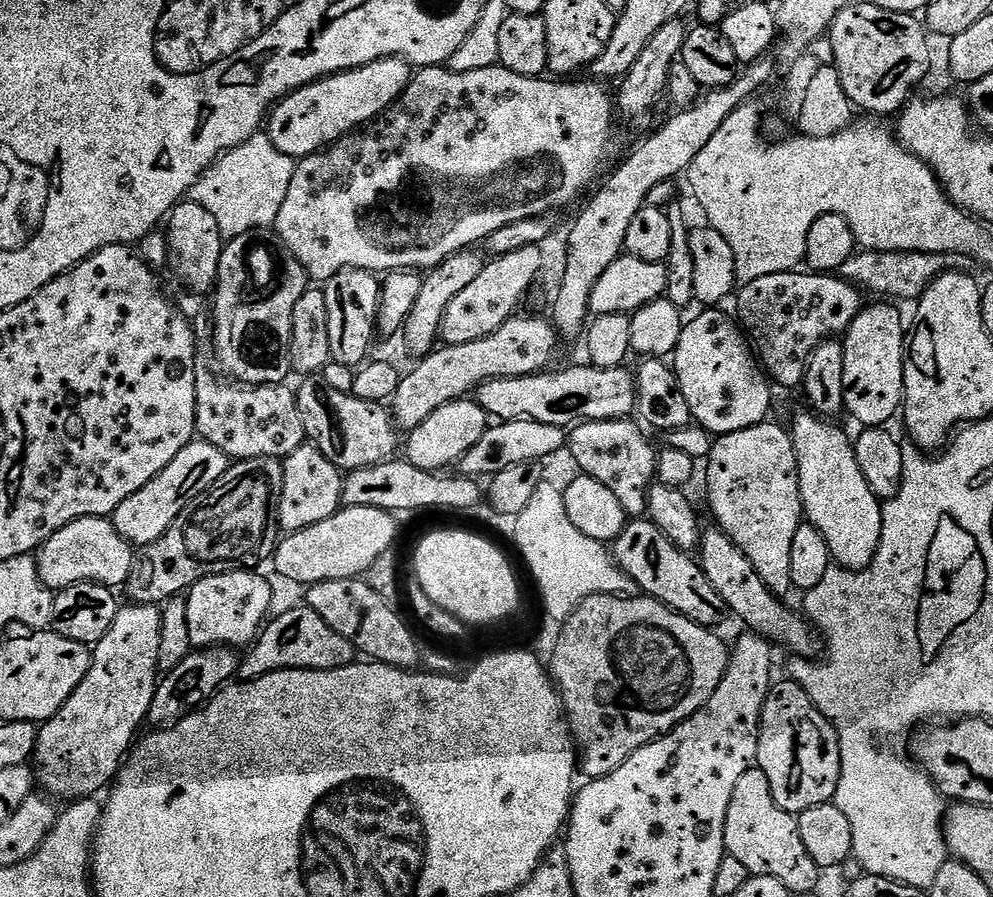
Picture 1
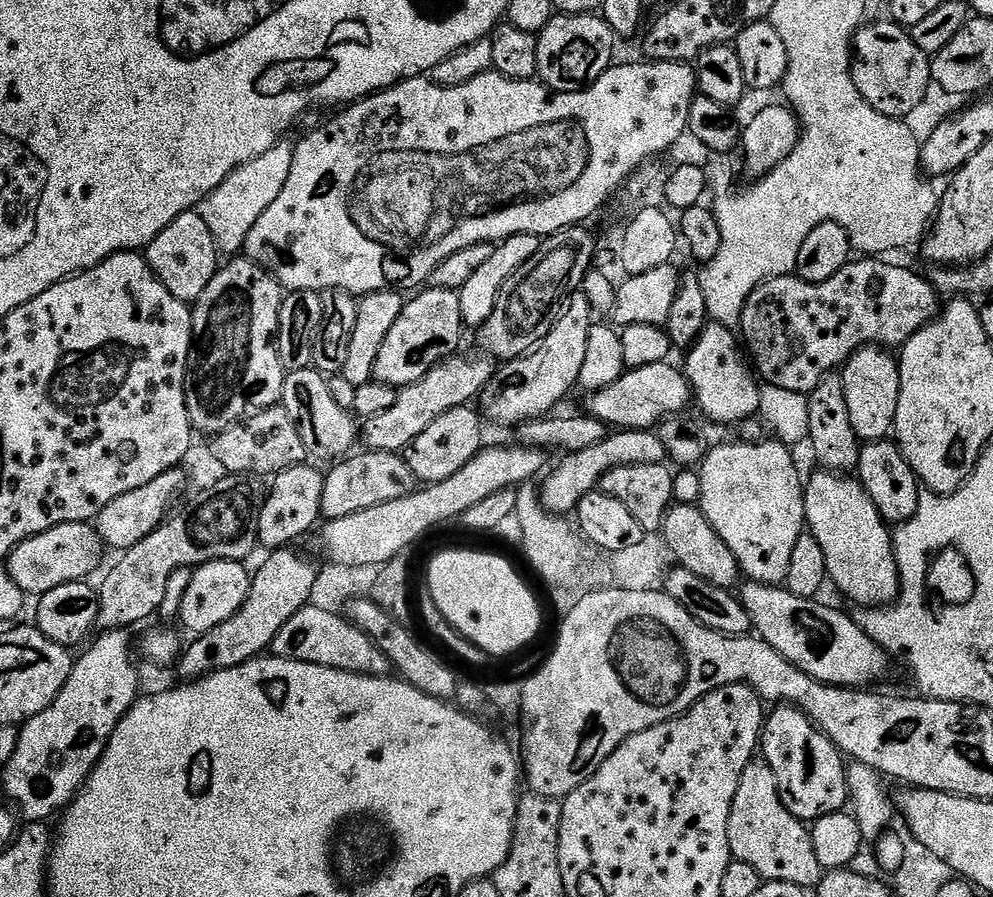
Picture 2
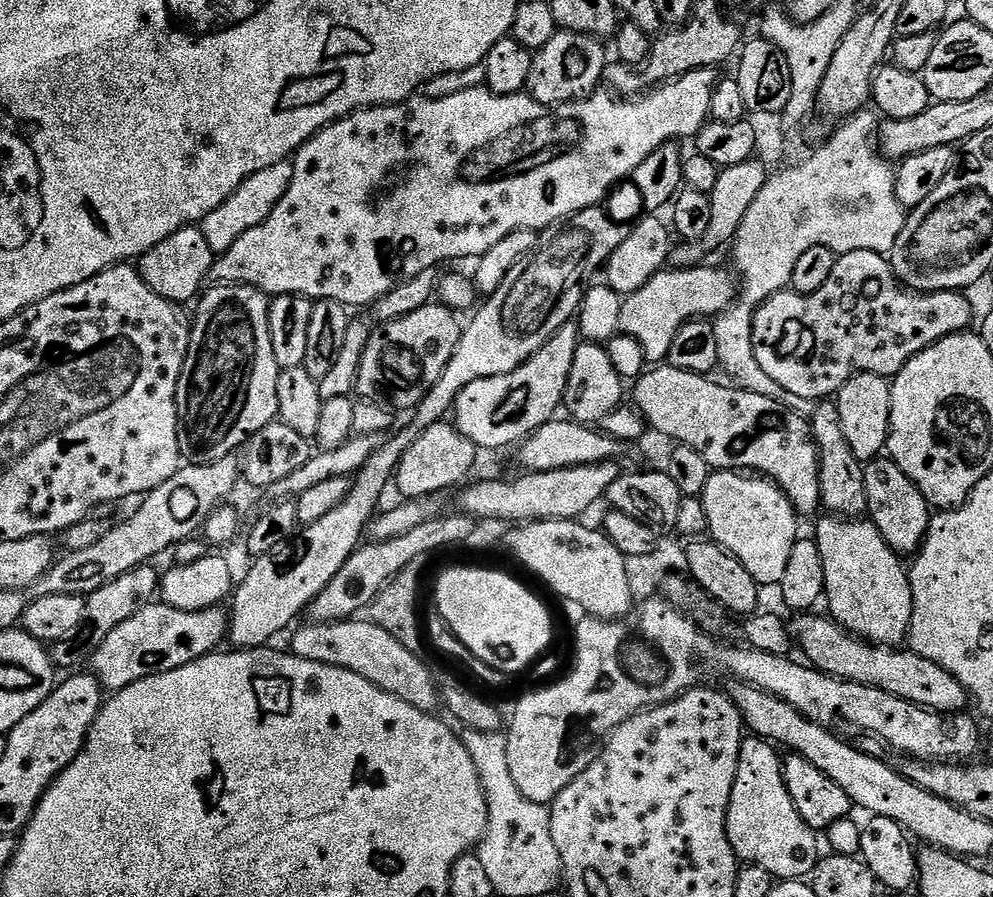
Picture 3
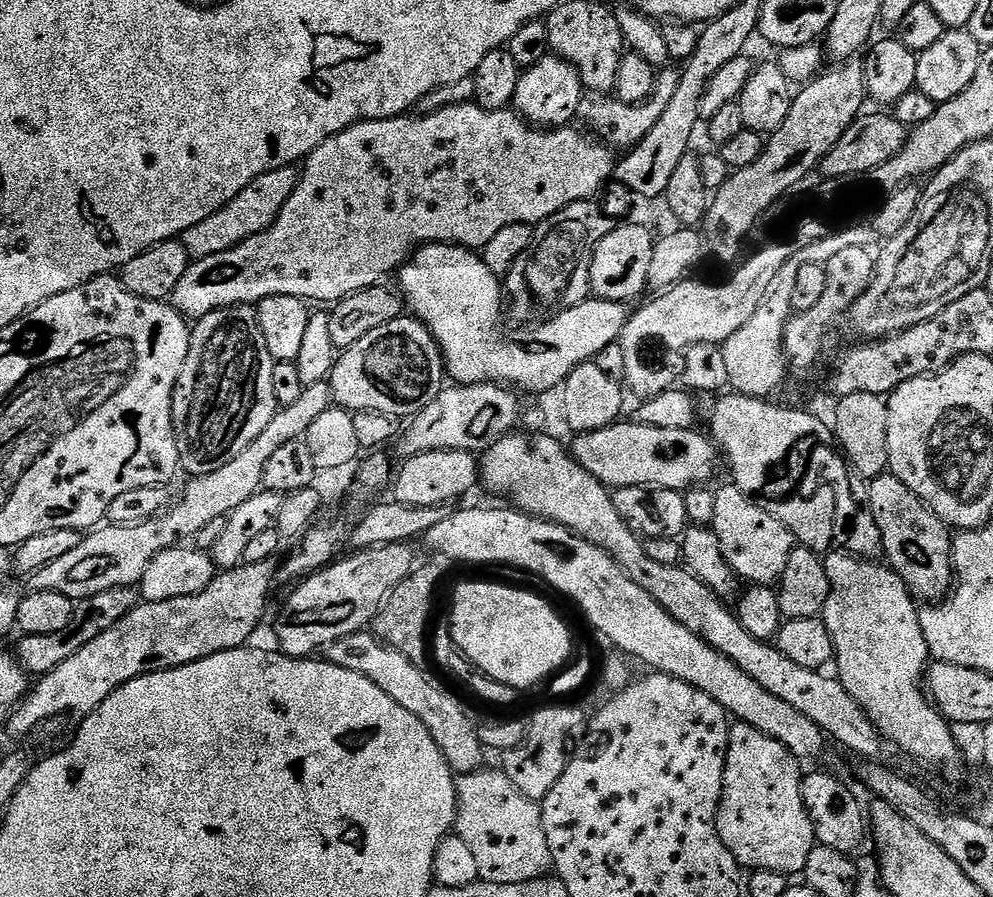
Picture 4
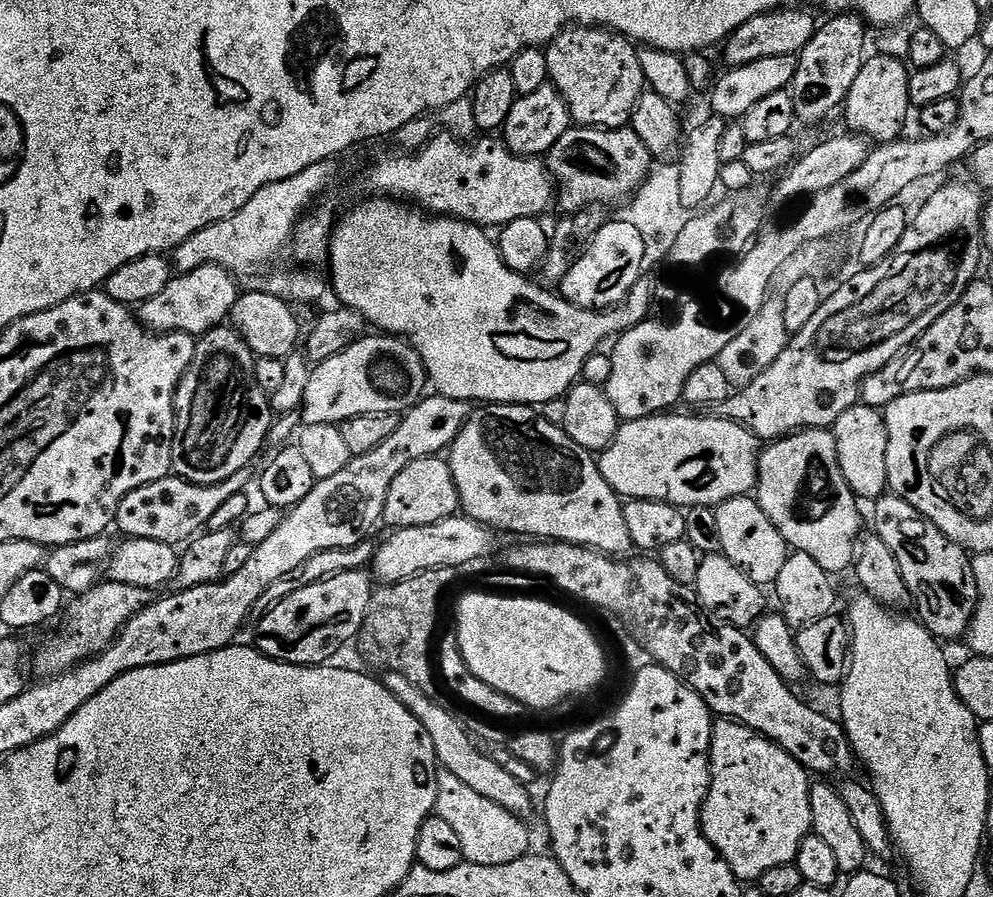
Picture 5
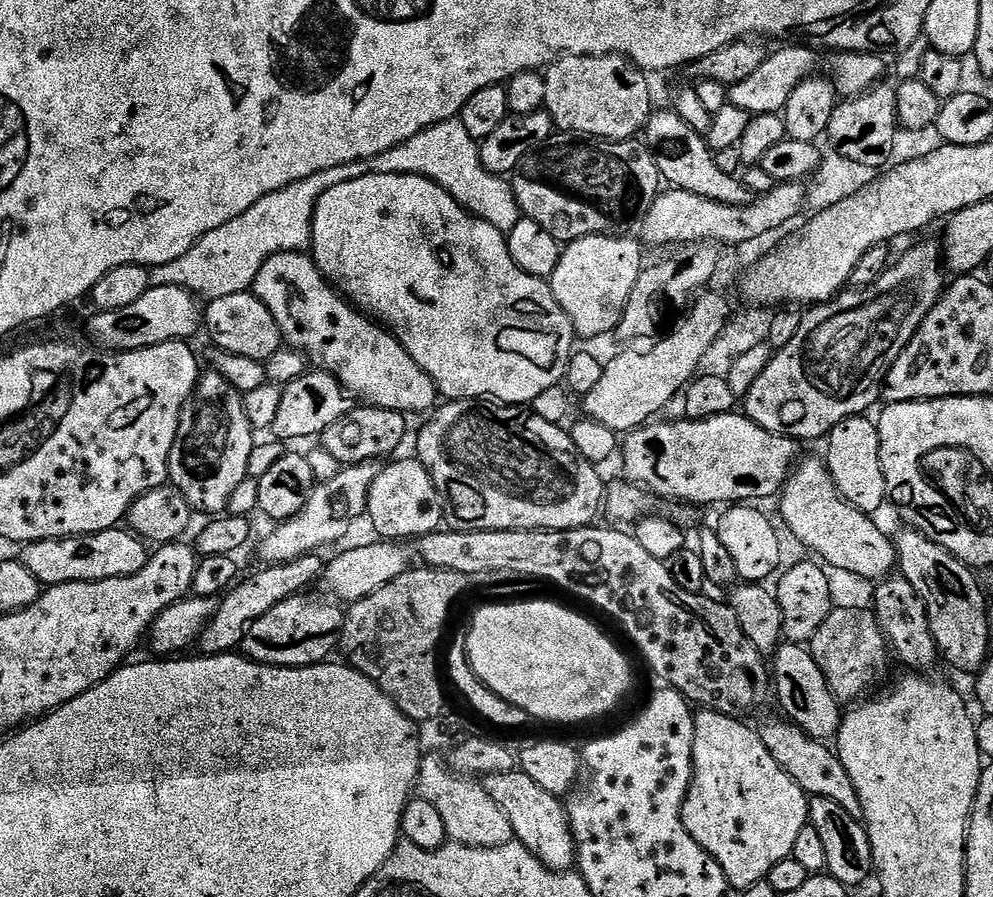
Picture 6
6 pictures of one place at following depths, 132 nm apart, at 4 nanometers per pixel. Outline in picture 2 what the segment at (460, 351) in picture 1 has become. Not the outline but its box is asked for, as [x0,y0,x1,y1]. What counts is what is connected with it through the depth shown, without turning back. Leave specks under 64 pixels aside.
[362,354,498,453]

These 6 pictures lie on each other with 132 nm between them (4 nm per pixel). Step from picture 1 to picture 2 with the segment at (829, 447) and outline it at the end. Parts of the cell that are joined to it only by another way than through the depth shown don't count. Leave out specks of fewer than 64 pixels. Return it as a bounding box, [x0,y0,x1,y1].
[804,470,900,606]

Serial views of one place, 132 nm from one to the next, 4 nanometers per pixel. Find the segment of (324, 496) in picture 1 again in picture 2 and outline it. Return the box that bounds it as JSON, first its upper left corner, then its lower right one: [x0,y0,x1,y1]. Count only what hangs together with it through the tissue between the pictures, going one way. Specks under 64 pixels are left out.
[256,462,325,550]

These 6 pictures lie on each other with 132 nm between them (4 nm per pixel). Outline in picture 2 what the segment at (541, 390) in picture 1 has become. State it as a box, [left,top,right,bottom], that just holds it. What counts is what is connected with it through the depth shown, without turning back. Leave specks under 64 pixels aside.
[587,362,690,430]

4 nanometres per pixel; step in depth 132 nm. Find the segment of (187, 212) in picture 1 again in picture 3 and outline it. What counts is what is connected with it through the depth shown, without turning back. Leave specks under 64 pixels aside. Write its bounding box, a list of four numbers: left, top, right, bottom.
[138,226,214,306]

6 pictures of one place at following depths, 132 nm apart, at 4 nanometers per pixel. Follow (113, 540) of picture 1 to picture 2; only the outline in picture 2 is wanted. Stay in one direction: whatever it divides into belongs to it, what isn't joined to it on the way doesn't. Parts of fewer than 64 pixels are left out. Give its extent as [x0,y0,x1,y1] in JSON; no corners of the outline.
[8,523,106,598]

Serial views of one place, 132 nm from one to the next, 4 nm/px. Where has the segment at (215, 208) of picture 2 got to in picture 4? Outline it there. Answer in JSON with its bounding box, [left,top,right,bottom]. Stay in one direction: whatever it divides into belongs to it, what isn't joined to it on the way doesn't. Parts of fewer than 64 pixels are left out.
[182,166,297,260]

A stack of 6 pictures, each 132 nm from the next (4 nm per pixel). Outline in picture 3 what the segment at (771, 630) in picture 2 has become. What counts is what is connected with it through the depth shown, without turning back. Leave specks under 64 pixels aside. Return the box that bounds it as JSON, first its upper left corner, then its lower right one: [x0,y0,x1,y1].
[790,614,970,714]

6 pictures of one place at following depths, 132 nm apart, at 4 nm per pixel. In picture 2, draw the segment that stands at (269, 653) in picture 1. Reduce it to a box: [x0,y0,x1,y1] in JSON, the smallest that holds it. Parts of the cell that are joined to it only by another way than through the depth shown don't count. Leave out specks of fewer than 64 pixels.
[270,607,390,676]

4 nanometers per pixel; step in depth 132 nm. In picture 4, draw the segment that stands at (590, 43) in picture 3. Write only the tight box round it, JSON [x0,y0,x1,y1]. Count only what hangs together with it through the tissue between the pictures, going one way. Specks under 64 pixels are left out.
[511,54,586,130]

